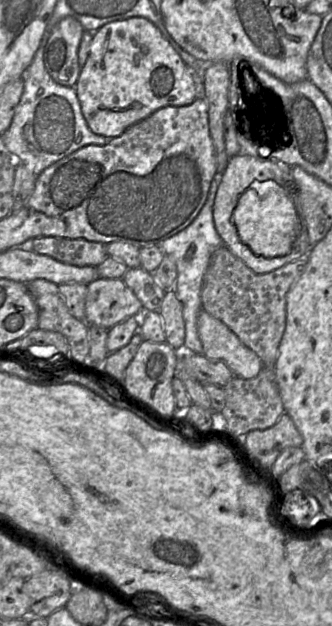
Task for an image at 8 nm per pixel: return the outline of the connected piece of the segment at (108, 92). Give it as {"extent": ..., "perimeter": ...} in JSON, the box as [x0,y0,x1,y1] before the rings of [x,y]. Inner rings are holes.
{"extent":[74,17,197,138],"perimeter":[[[143,17],[109,22],[93,33],[88,58],[80,69],[74,88],[89,129],[97,135],[108,138],[120,136],[160,108],[187,106],[197,98],[196,75],[163,37],[161,31]]]}

